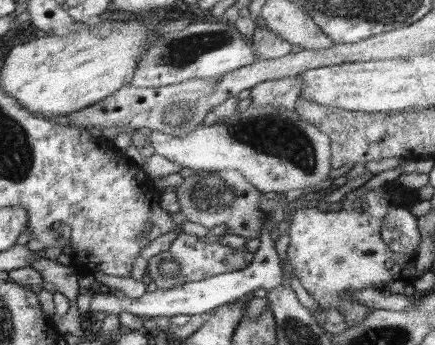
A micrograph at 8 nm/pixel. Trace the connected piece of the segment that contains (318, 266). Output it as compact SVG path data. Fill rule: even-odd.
M389 182L383 188L369 190L363 186L357 192L347 193L340 202L341 210L337 212L321 212L315 208L297 210L288 227L290 242L287 258L293 275L321 307L341 309L348 327L359 324L371 314L373 308L363 306L350 298L351 293L377 289L397 294L404 292L408 286L414 286L413 283L419 278L415 269L417 248L409 254L393 252L380 233L383 218L391 206L411 211L419 200L418 192L403 191L395 182ZM355 201L367 203L367 208L361 215L353 208Z

